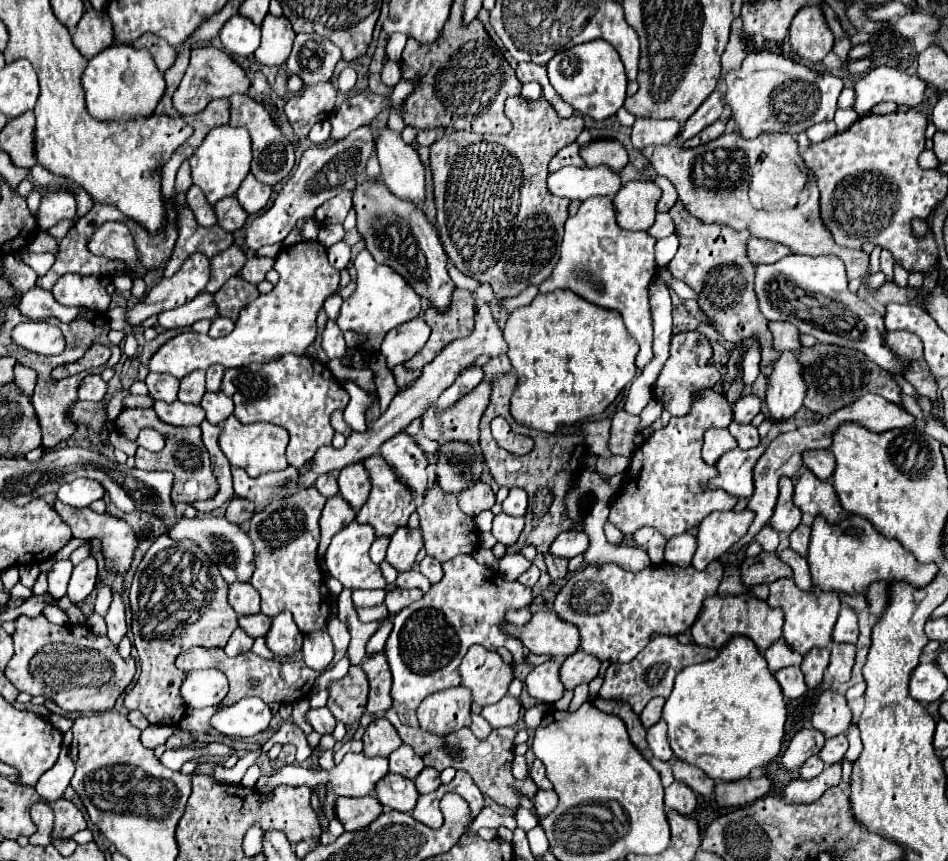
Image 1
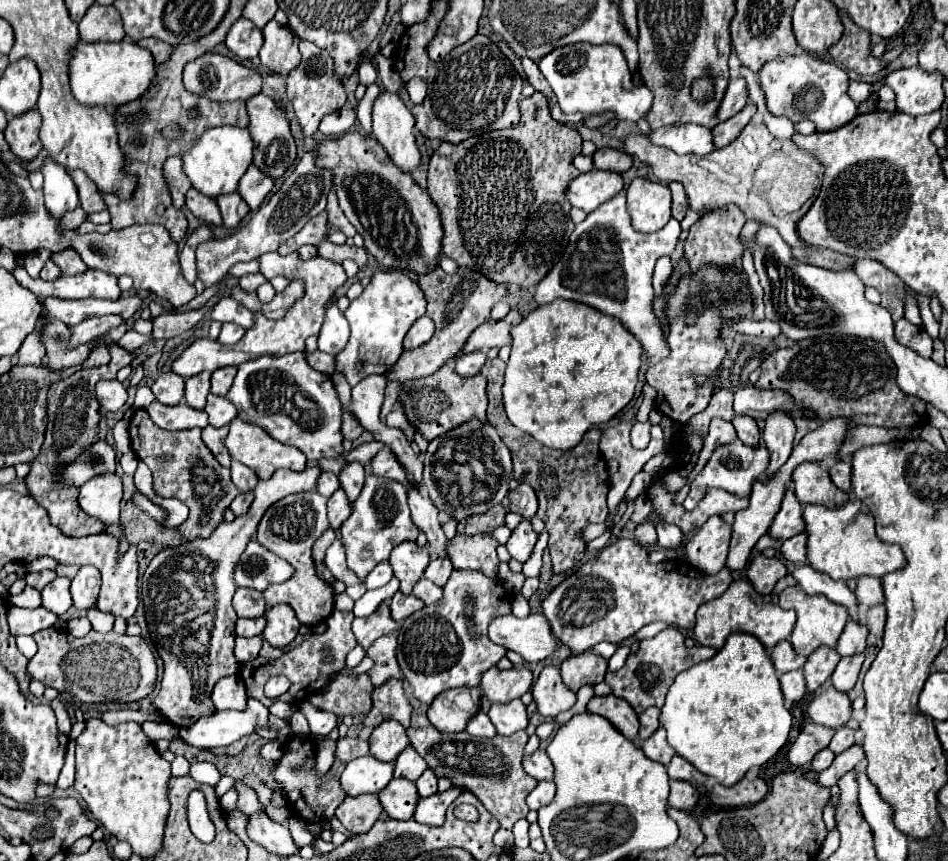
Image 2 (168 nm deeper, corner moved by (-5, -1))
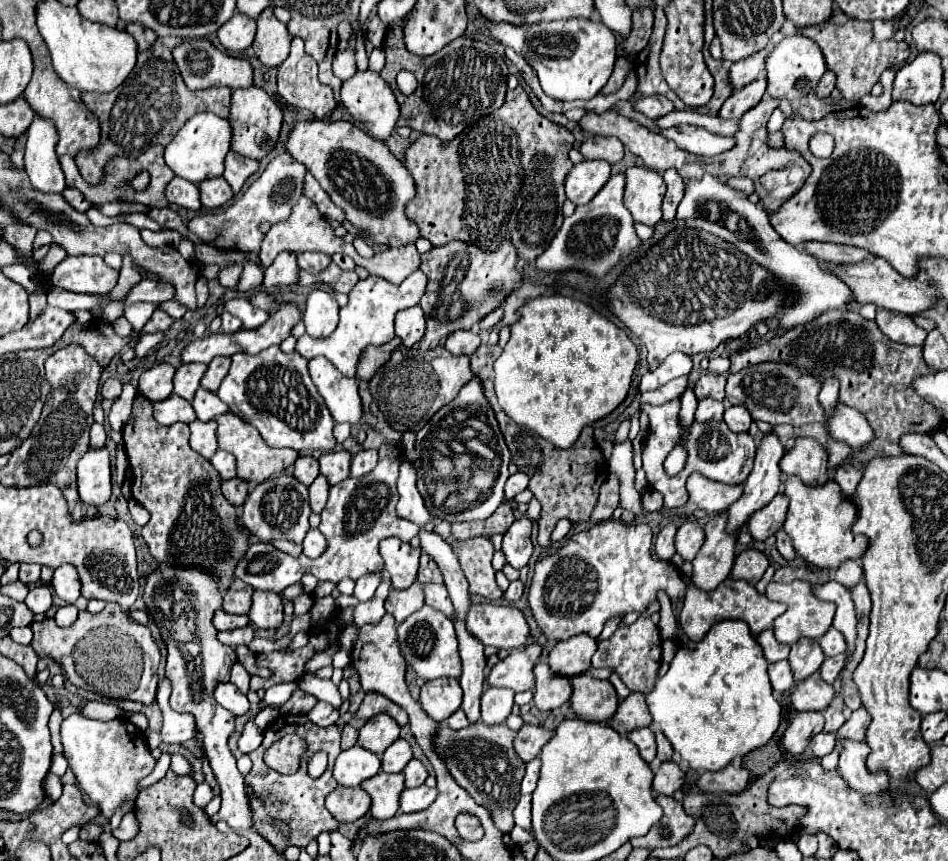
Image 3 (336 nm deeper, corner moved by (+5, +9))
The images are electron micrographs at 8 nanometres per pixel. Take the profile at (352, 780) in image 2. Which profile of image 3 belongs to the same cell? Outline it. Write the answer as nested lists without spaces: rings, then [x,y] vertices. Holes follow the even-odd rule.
[[[354,745],[342,751],[334,763],[334,779],[344,787],[358,787],[362,781],[374,777],[380,771],[380,757]]]

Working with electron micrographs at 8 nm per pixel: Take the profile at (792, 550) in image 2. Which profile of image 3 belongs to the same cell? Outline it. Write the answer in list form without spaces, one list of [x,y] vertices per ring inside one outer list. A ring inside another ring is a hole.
[[[778,531],[778,533],[776,533],[776,549],[778,549],[780,555],[786,557],[786,559],[794,559],[794,557],[796,557],[796,551],[794,551],[794,547],[792,547],[792,541],[790,541],[790,537],[788,537],[784,531]]]

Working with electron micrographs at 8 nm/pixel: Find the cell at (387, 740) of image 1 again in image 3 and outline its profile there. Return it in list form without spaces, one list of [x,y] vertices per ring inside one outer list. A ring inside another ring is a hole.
[[[382,713],[374,715],[364,723],[358,735],[358,745],[368,751],[374,751],[376,755],[382,755],[388,749],[388,745],[392,745],[398,739],[398,735],[400,725],[386,713]]]

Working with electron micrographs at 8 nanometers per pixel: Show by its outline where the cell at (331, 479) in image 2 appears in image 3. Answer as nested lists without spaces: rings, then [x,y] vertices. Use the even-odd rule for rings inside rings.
[[[310,455],[298,457],[298,461],[296,461],[294,467],[296,467],[296,469],[294,469],[296,479],[302,481],[304,485],[312,485],[312,481],[320,475],[320,465],[318,465],[318,461],[316,461],[314,457],[310,457]]]

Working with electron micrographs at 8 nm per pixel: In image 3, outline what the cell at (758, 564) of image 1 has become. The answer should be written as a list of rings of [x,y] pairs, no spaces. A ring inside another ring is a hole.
[[[744,549],[736,557],[736,561],[734,561],[730,577],[744,579],[750,585],[756,585],[762,579],[762,575],[768,569],[768,565],[770,565],[770,561],[768,561],[768,557],[762,551],[758,551],[758,549]]]

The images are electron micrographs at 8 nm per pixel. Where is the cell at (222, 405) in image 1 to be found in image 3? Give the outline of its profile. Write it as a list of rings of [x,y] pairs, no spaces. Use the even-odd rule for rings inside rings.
[[[198,389],[196,395],[194,395],[194,401],[192,401],[192,407],[198,415],[200,421],[210,421],[210,419],[216,419],[220,417],[222,413],[228,411],[228,407],[220,401],[220,397],[212,391],[206,391],[206,389]]]

